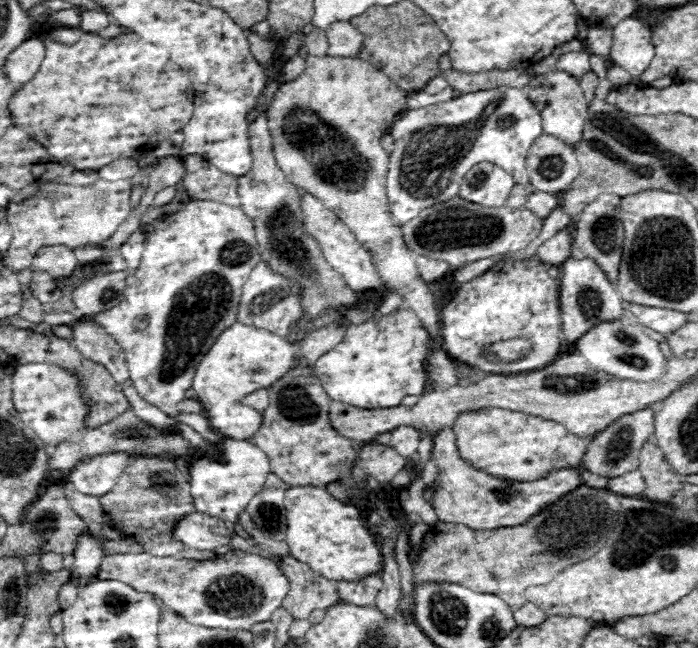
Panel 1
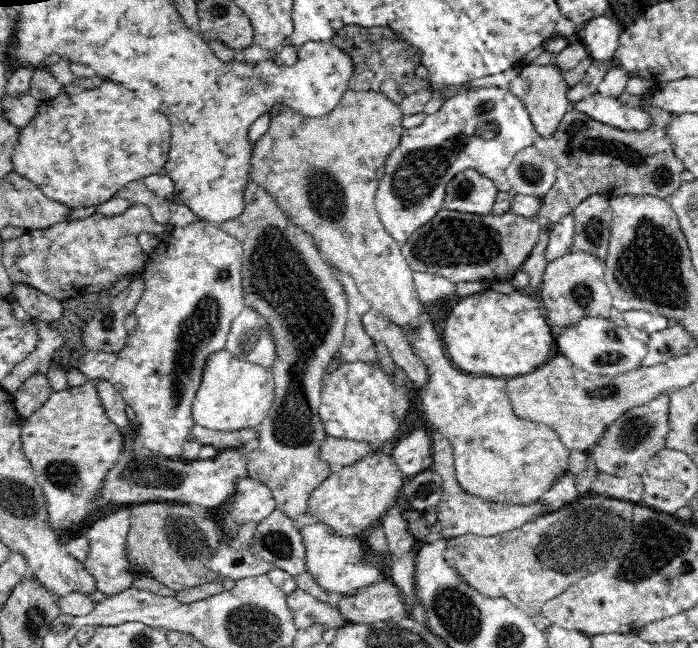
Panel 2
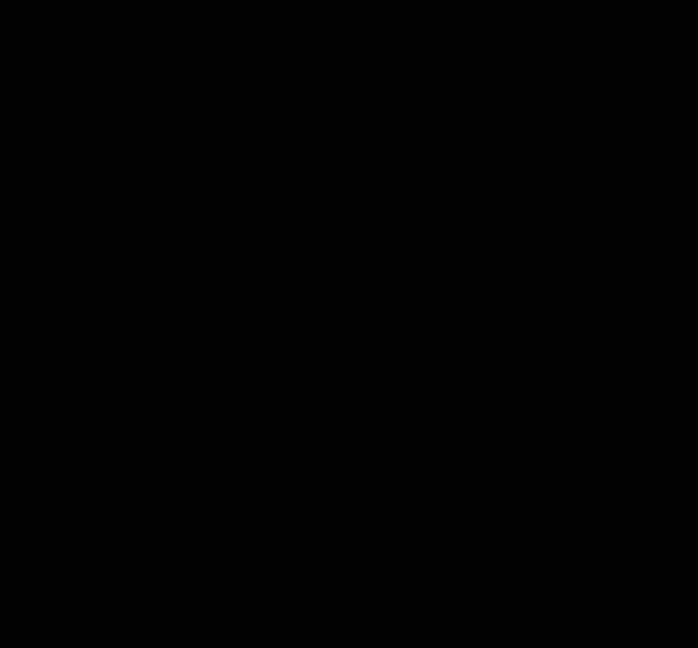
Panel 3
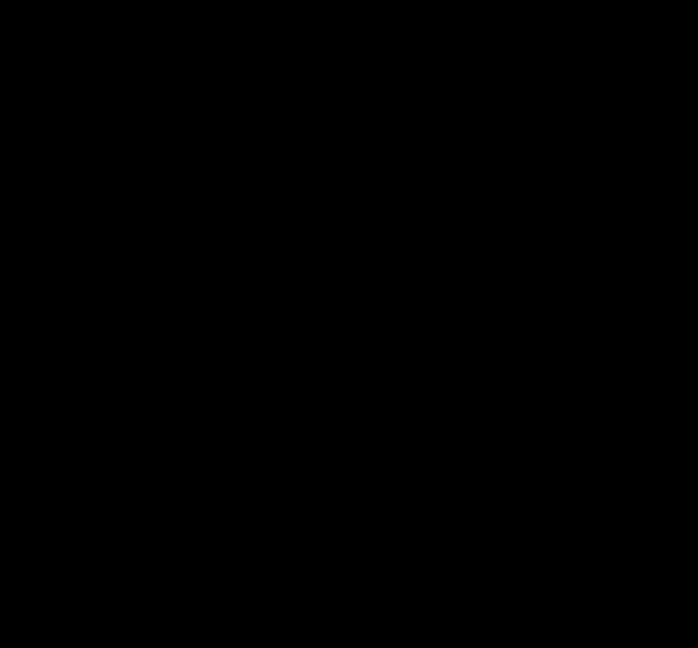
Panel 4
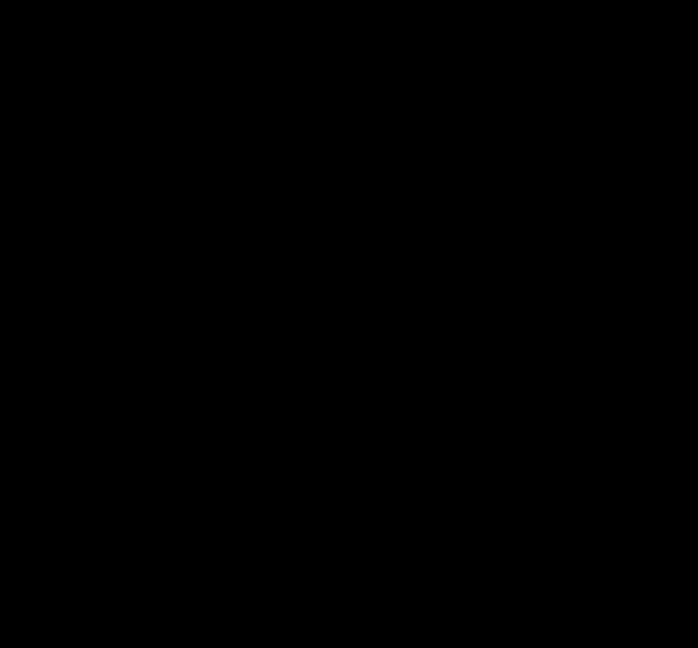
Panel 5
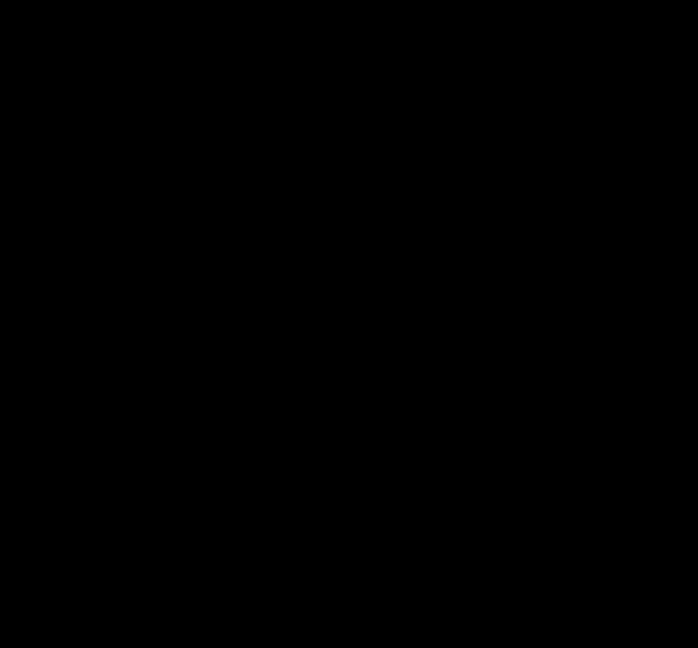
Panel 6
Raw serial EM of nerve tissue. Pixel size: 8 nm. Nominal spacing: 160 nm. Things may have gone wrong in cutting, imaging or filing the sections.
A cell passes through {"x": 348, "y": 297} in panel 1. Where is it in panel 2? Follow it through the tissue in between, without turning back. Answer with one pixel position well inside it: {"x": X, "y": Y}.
{"x": 287, "y": 279}

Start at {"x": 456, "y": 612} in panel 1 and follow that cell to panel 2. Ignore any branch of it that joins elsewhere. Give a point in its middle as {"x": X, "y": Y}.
{"x": 494, "y": 633}

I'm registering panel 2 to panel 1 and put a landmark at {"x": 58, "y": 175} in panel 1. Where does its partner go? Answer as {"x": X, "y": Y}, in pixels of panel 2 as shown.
{"x": 50, "y": 220}

